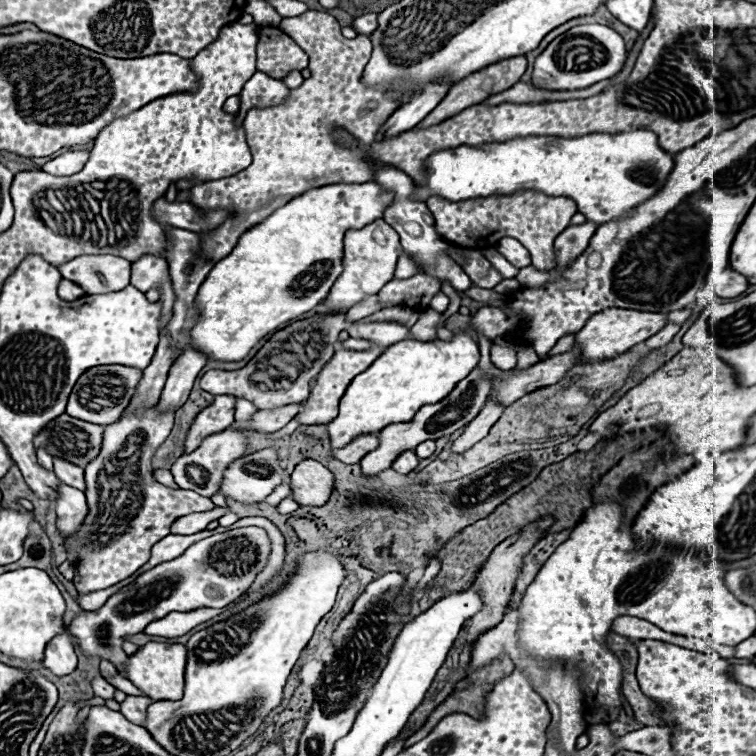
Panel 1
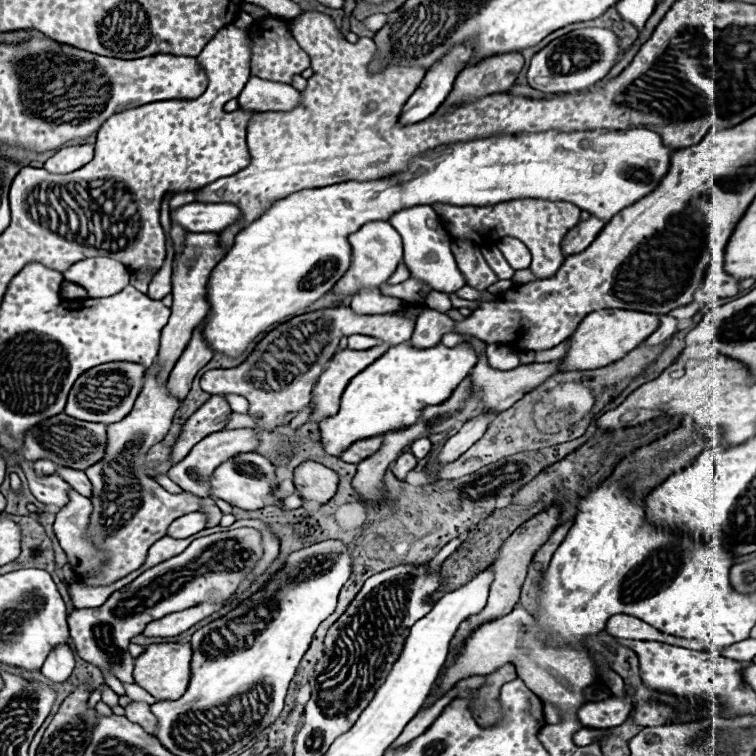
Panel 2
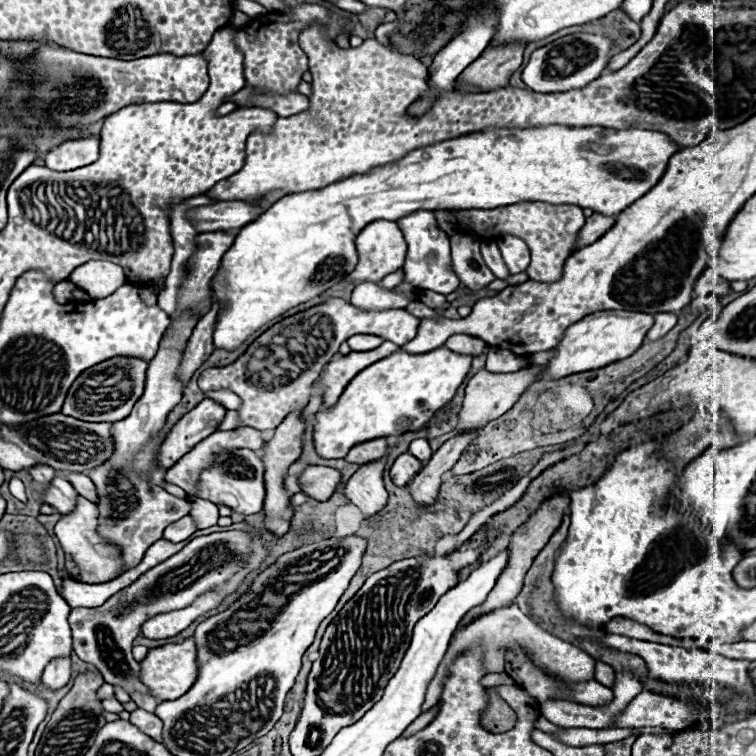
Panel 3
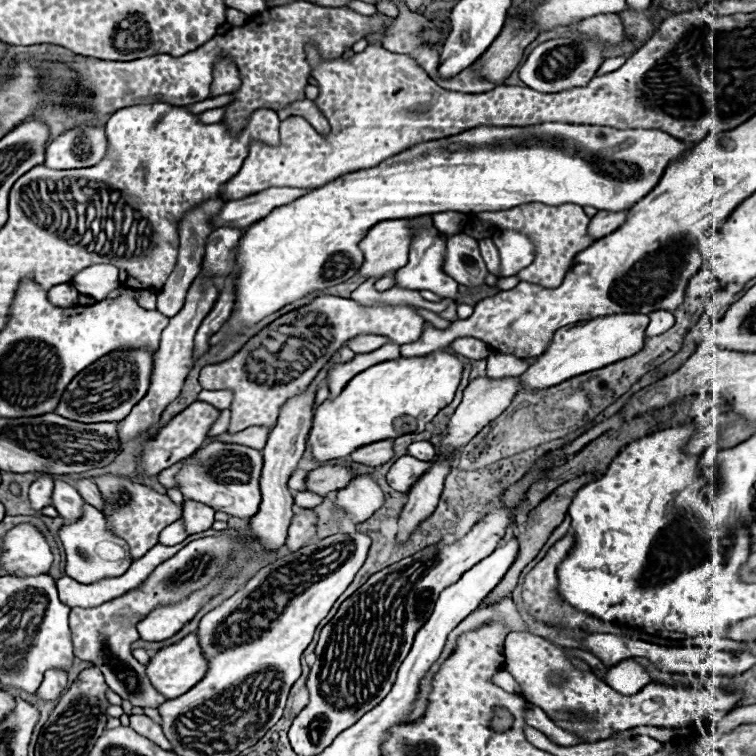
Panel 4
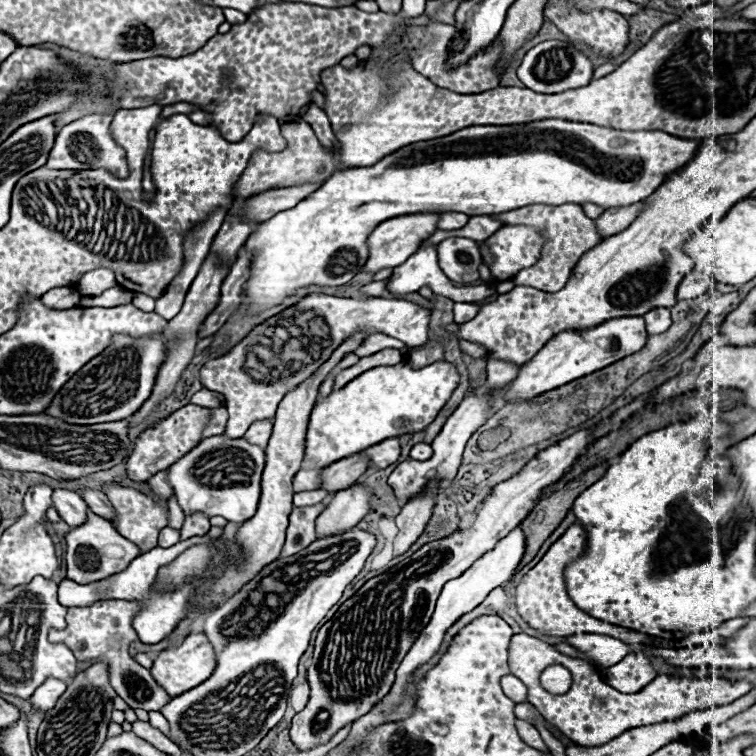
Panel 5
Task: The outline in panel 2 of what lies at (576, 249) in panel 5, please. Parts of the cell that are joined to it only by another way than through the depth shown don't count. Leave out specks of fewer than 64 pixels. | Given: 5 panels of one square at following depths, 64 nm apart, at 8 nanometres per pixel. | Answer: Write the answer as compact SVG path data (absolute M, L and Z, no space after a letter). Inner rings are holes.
M534 198L512 200L482 208L456 208L448 204L434 204L434 210L442 218L444 228L450 232L452 238L470 238L474 244L496 244L496 240L500 240L502 236L514 236L522 240L532 252L530 270L538 280L552 278L558 272L560 264L564 262L562 240L580 218L580 208L576 208L570 202L550 202Z

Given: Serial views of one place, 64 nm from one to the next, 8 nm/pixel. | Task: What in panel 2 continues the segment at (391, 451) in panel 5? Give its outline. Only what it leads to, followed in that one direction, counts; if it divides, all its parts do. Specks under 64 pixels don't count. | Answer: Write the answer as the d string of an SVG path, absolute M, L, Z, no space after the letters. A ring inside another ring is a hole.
M380 436L366 438L366 440L358 440L358 442L354 442L346 452L342 452L342 456L340 456L340 458L342 458L344 462L358 464L360 460L364 460L364 458L368 458L368 456L376 454L376 452L380 450L380 444L382 444Z

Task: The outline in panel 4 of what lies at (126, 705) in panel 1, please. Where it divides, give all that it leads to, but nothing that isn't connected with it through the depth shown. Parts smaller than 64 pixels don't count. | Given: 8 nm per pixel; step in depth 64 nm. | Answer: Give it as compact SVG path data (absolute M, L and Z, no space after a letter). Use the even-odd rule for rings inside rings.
M138 714L130 716L130 726L132 726L136 732L140 732L142 736L146 736L148 740L152 740L156 746L160 746L160 748L172 752L172 746L168 744L168 738L164 736L162 726L156 724L156 722L152 722L148 716L138 716Z

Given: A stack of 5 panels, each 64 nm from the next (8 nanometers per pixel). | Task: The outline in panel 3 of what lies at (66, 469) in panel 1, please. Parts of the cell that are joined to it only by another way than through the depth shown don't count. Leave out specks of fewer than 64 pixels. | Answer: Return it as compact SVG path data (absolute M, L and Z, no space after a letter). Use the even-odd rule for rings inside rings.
M72 472L68 474L68 482L76 488L76 492L80 496L84 496L86 500L92 500L94 504L98 504L98 494L96 494L96 486L92 484L92 480L84 474L78 474L78 472Z

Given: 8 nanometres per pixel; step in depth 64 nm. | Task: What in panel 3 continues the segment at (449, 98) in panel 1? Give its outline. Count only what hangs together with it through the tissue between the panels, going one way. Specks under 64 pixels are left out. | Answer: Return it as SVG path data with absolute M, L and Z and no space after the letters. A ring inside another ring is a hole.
M508 44L508 48L486 48L462 74L466 84L482 86L484 92L500 86L508 86L510 76L522 66L522 52L526 44Z

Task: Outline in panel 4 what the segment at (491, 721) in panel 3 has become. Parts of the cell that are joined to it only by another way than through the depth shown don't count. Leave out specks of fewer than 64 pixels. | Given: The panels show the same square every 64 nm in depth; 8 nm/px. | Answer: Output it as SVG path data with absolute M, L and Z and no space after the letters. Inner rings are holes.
M498 710L492 720L492 728L494 730L508 730L510 724L512 724L512 716L506 710Z

